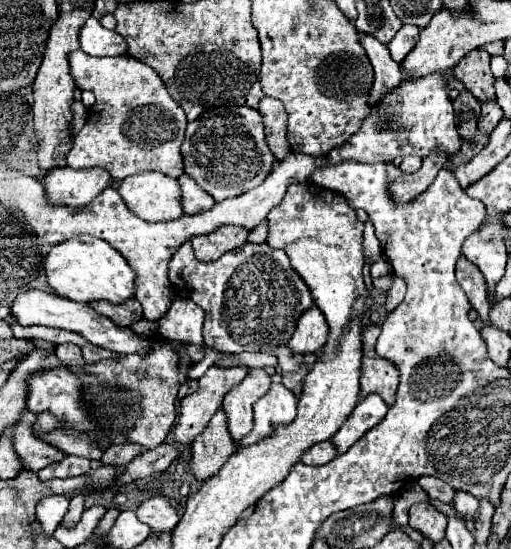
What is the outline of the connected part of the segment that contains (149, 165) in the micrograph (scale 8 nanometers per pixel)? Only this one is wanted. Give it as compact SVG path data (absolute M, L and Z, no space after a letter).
M79 49L71 53L71 73L79 89L93 91L97 101L89 109L87 123L75 135L75 145L67 155L69 167L103 167L117 183L139 171L161 171L173 179L183 173L179 147L187 119L149 65L135 57L91 57Z

